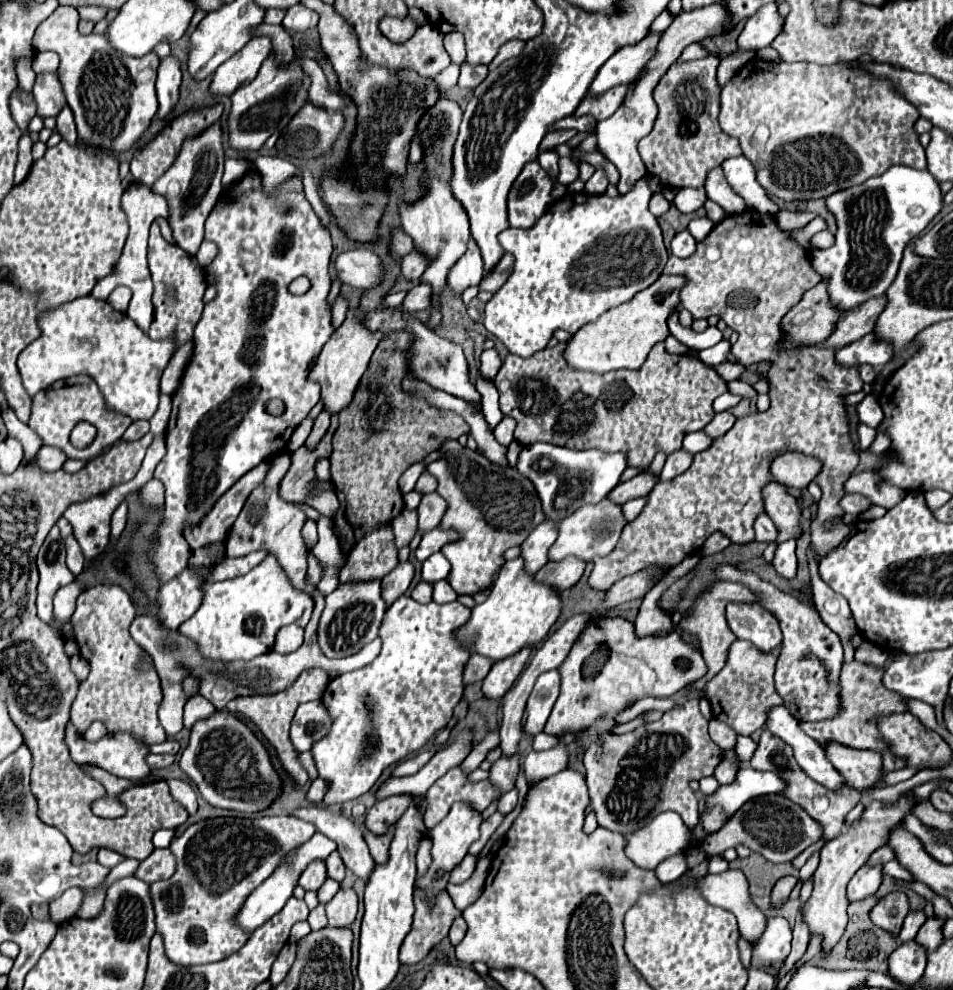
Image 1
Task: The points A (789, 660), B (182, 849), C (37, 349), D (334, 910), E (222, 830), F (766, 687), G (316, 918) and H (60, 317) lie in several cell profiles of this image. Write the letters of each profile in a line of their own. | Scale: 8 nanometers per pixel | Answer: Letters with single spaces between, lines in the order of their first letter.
A
B E
C H
D
F
G

